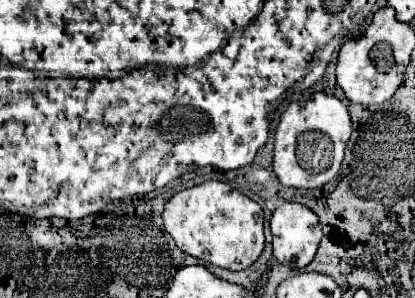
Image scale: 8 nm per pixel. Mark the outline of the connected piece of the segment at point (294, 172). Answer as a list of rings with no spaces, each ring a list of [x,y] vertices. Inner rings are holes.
[[[315,92],[303,102],[291,102],[275,128],[273,172],[277,180],[291,188],[321,188],[337,176],[351,132],[349,112],[339,98]]]

